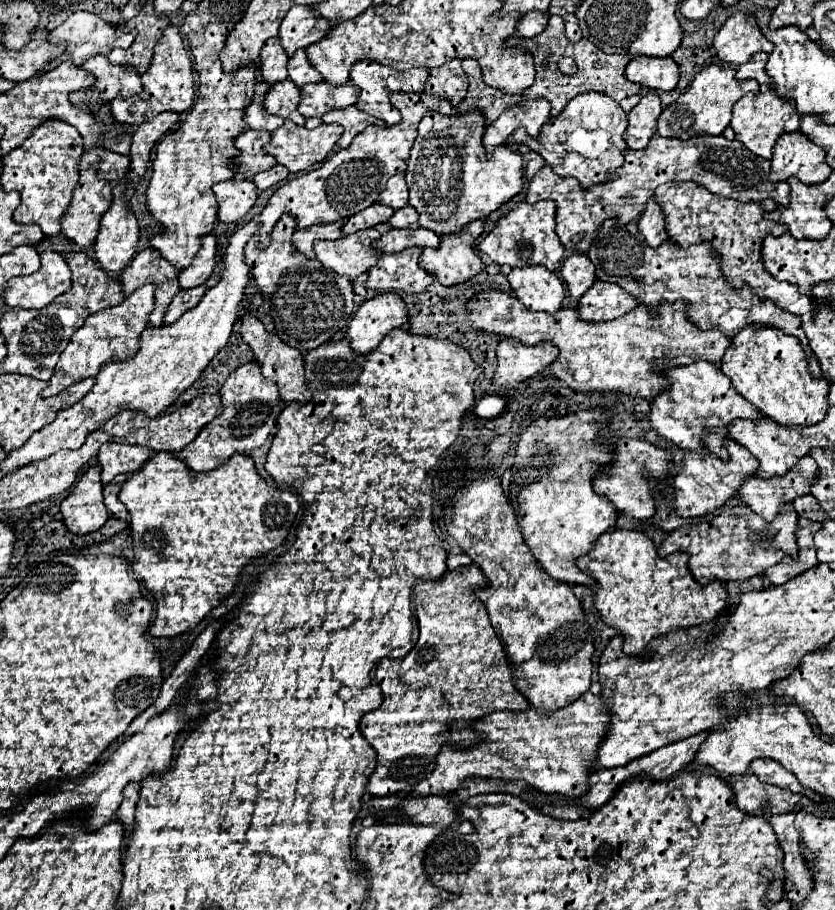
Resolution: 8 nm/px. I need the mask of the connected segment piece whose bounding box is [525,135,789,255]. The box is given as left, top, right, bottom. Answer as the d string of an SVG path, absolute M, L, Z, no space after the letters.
M653 135L649 145L641 151L625 149L625 163L619 167L619 177L613 181L605 181L583 189L571 177L559 177L553 173L549 165L541 167L541 171L531 179L527 189L527 203L535 203L541 199L553 199L557 205L557 235L563 247L569 253L587 253L601 229L603 221L613 219L615 225L627 225L635 217L639 217L653 195L653 191L669 181L695 181L697 185L709 189L721 197L733 197L743 203L747 201L763 201L773 199L775 203L787 205L789 191L787 183L773 183L769 179L771 163L753 155L741 141L727 141L723 135L697 135L693 139L667 139Z

